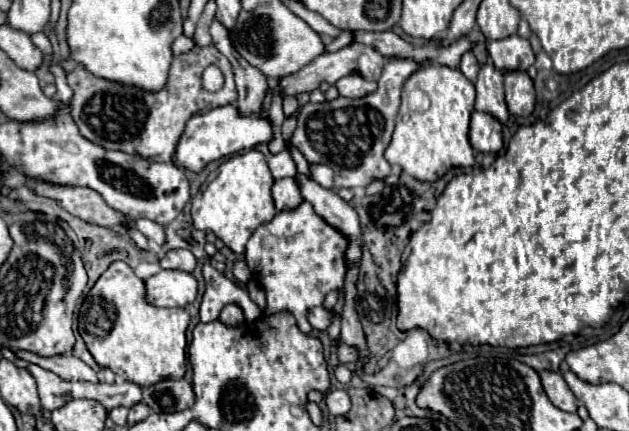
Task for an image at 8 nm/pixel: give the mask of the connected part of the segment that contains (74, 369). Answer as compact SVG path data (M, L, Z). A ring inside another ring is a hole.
M17 352L17 356L21 356L27 362L35 362L55 374L59 374L59 378L63 380L87 380L87 382L99 382L97 372L87 366L83 360L79 360L73 354L63 354L63 358L39 358L31 352Z

